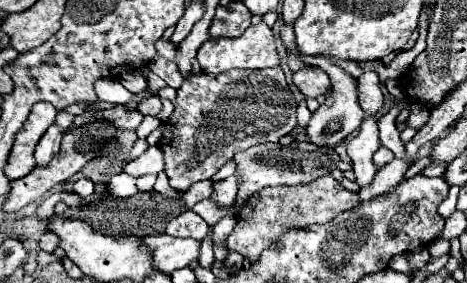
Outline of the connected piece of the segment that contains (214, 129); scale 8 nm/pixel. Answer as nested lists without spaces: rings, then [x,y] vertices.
[[[281,67],[191,75],[177,91],[175,111],[163,123],[159,141],[165,155],[169,185],[183,193],[193,183],[215,175],[235,151],[267,141],[279,141],[295,129],[295,113],[297,105]]]

